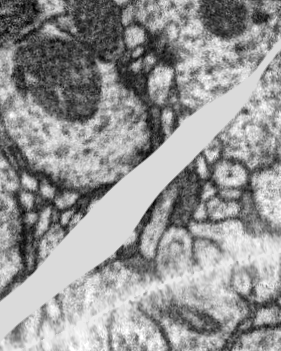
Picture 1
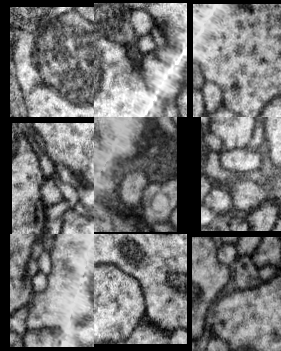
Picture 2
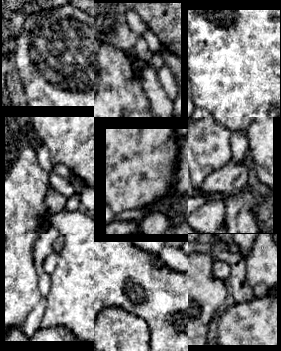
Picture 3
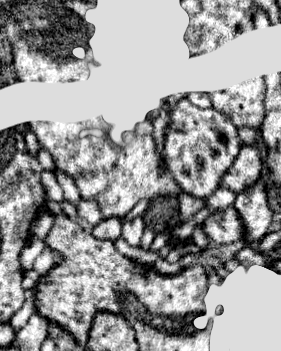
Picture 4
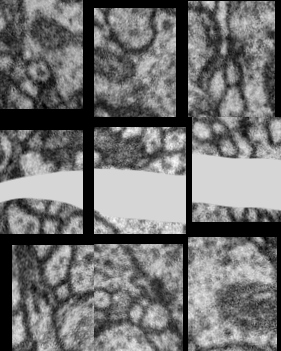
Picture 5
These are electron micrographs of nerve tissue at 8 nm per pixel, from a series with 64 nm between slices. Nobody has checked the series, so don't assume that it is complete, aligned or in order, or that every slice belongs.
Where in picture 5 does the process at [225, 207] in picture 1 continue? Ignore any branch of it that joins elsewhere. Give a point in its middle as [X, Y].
[54, 271]

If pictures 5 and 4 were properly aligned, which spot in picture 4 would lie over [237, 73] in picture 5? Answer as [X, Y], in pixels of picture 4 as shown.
[25, 254]

